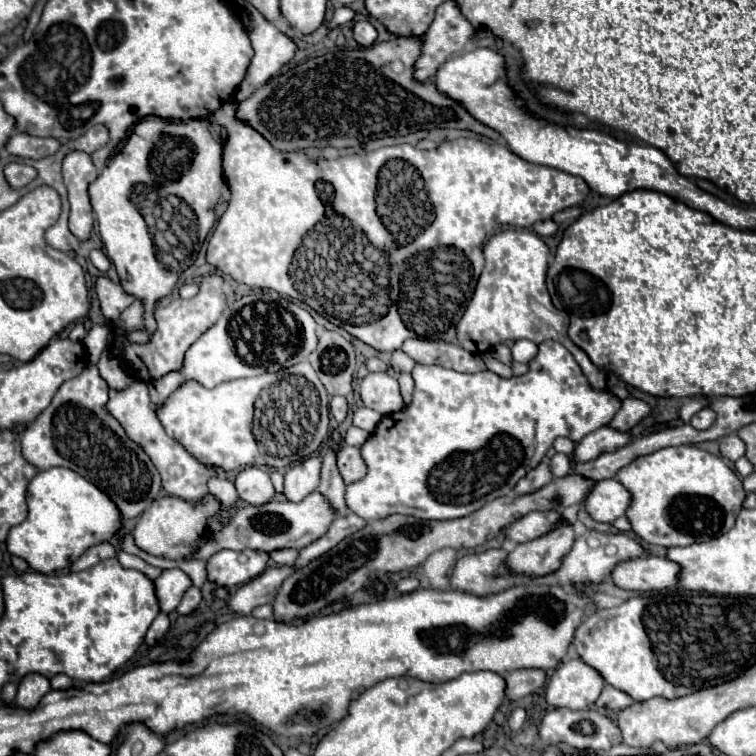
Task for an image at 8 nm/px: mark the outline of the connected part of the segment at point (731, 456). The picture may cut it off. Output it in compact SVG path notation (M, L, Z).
M730 434L726 438L720 438L718 442L720 442L720 454L722 454L722 458L726 458L730 462L736 462L738 458L744 456L746 446L744 446L744 442L736 434Z

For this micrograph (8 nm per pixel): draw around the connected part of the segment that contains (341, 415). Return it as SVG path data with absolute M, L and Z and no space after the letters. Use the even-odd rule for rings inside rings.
M332 396L330 400L330 412L338 422L344 422L346 412L348 412L348 402L344 396Z

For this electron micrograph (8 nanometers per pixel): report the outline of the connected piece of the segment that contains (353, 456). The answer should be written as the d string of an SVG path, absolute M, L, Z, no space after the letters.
M342 446L338 452L338 470L346 484L358 482L366 476L366 462L360 454L360 446Z

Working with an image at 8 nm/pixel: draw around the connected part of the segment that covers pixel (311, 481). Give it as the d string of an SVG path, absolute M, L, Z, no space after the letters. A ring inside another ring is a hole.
M312 456L284 474L284 496L290 502L302 502L310 492L318 488L320 482L320 458Z

